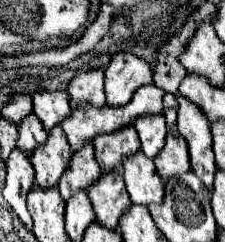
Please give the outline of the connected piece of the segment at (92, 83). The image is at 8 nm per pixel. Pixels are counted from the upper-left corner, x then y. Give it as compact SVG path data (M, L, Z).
M87 71L73 77L69 83L69 97L71 107L103 107L105 105L105 91L103 91L103 71Z

